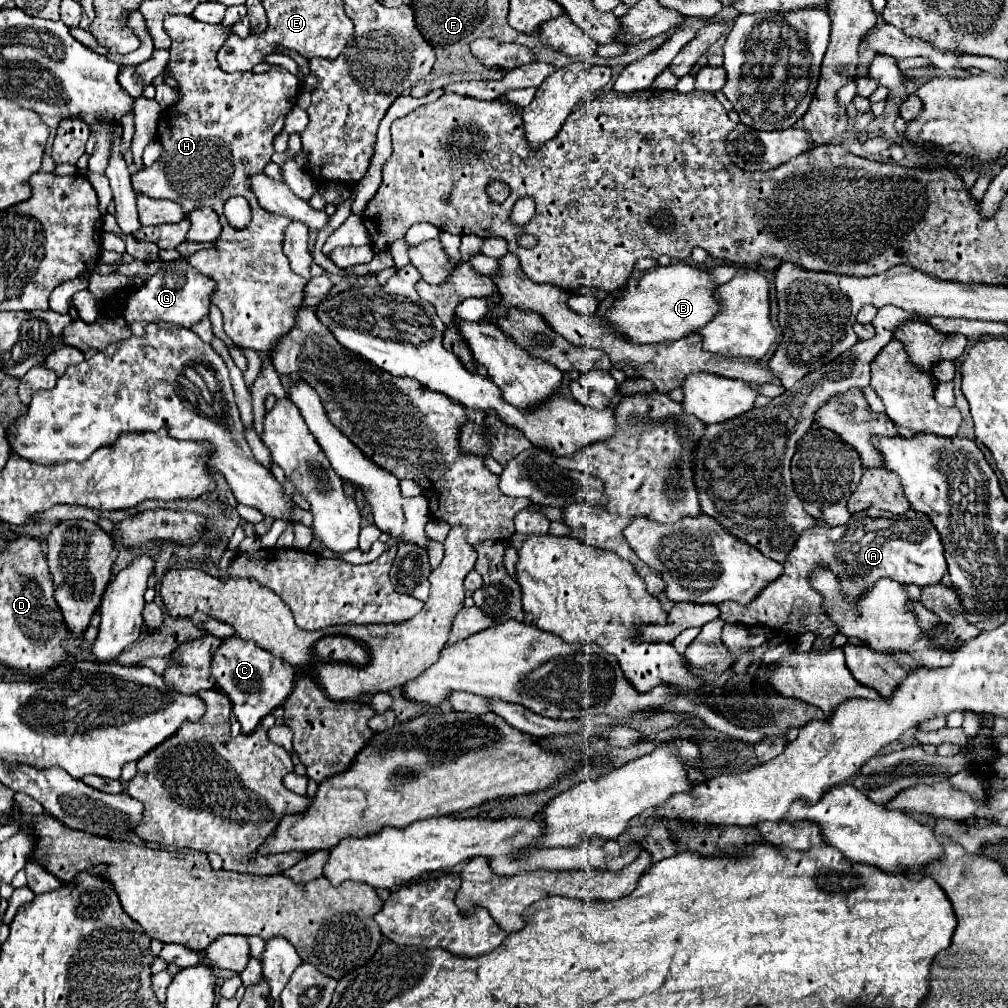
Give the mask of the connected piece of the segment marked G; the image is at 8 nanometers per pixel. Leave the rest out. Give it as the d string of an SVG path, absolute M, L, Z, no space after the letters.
M184 258L174 262L162 262L160 270L154 276L150 276L140 290L128 296L124 320L128 322L128 328L132 330L134 336L142 336L146 324L160 320L190 328L208 314L210 294L214 292L214 288L216 284L208 276L202 276L198 270L194 270Z

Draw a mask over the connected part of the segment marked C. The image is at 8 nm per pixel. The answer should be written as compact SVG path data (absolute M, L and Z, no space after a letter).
M238 636L222 640L220 650L216 650L212 656L210 672L218 688L232 700L232 714L238 718L244 734L254 732L264 716L272 714L286 702L286 698L292 694L298 674L294 666L288 666L284 660L270 656L270 652L264 652L264 648L258 644L240 640Z

